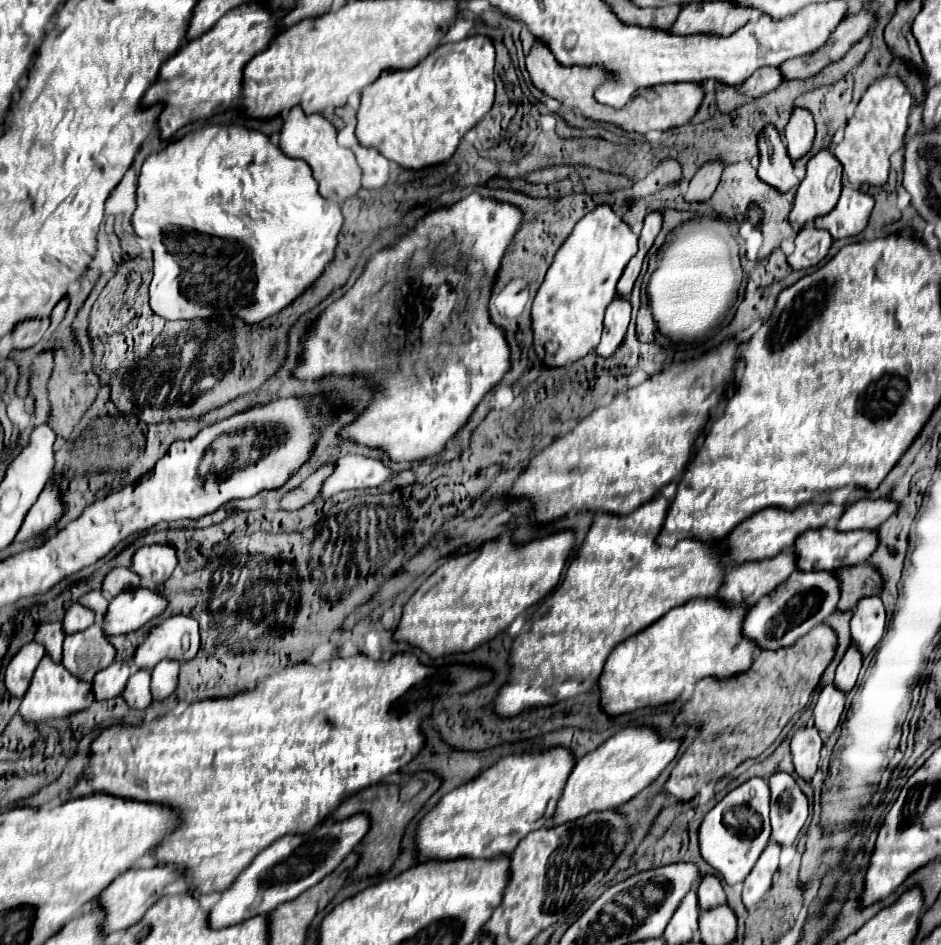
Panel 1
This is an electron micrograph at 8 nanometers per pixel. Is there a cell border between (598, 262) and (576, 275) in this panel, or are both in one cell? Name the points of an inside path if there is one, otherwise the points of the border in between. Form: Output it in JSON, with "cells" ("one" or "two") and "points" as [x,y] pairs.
{"cells":"one","points":[[579,266]]}

